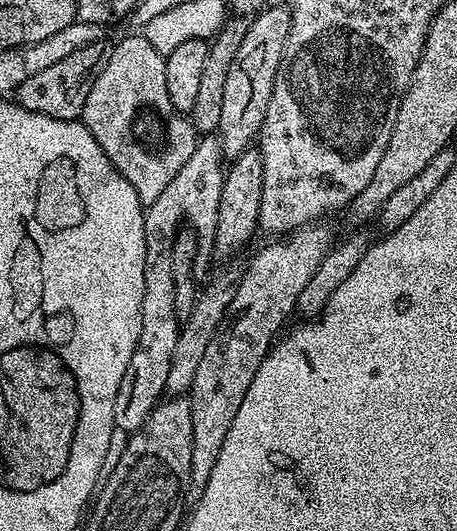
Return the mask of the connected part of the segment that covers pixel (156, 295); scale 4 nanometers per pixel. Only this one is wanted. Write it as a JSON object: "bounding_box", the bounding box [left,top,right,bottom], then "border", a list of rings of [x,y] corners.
{"bounding_box":[112,134,226,432],"border":[[[207,134],[199,138],[192,157],[184,161],[184,166],[164,193],[156,197],[145,208],[144,241],[144,301],[142,302],[142,324],[132,361],[124,369],[120,389],[116,389],[116,405],[112,408],[114,426],[119,432],[139,431],[148,421],[152,409],[162,402],[167,394],[168,369],[172,369],[172,353],[176,350],[176,337],[180,326],[175,312],[176,287],[173,284],[172,245],[179,228],[187,223],[198,235],[210,235],[210,223],[214,221],[214,207],[220,209],[220,195],[226,180],[224,152],[217,134]]]}

